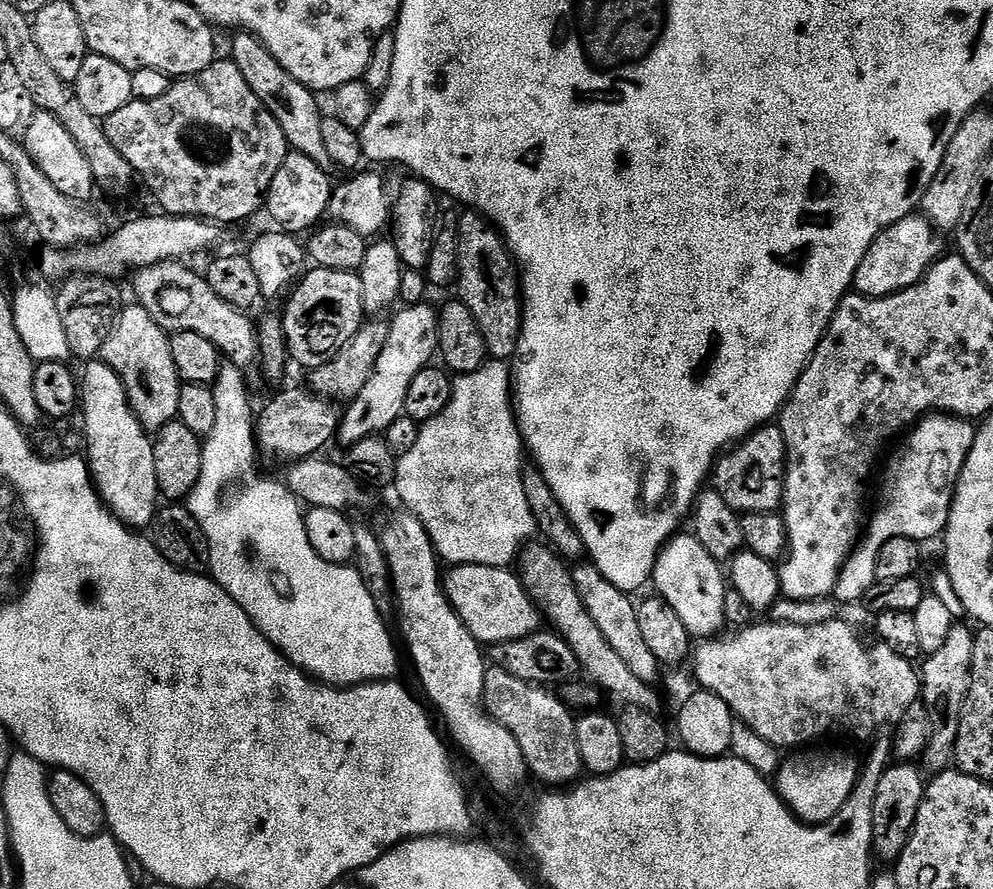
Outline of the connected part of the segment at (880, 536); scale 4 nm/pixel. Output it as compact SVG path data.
M929 414L907 433L900 453L889 462L884 472L880 505L877 508L875 505L860 543L840 572L834 596L841 605L863 601L869 590L878 583L878 556L890 538L927 542L931 536L939 537L948 527L952 499L956 497L956 486L976 441L977 431L977 425L963 416Z

